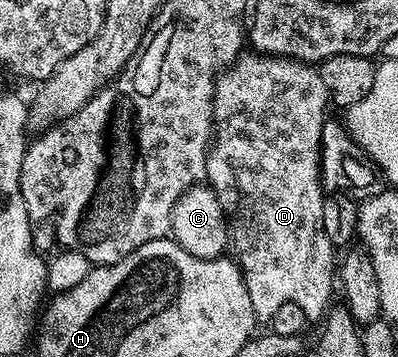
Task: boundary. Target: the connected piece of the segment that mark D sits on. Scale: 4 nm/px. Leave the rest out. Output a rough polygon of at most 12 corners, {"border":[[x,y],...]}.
{"border":[[318,67],[215,78],[206,183],[253,294],[337,284]]}

